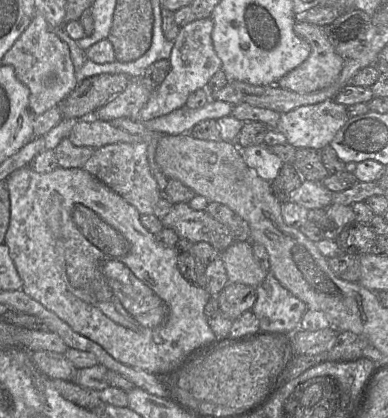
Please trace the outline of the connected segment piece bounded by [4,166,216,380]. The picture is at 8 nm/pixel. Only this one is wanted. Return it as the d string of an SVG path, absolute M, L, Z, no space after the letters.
M25 166L14 171L5 181L10 199L10 222L4 243L8 246L10 256L22 279L22 290L55 313L75 332L99 344L115 360L135 369L164 377L166 380L171 378L171 376L165 376L169 370L182 364L184 366L190 350L216 336L205 316L205 306L211 295L204 287L194 286L182 276L177 267L179 255L175 248L160 245L155 236L142 225L138 210L98 178L83 168L58 167L49 173L38 173L31 166Z

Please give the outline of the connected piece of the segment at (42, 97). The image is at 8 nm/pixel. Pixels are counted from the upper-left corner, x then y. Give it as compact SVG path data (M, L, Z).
M38 12L4 54L1 64L11 65L17 79L29 88L29 109L34 116L57 106L79 84L69 46L52 31L45 17Z

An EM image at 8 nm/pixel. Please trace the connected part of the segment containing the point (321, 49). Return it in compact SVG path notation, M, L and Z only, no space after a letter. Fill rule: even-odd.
M297 16L294 31L309 43L311 52L302 64L281 77L276 85L297 93L311 93L331 85L338 78L345 60L332 46L327 36L327 28L306 22Z

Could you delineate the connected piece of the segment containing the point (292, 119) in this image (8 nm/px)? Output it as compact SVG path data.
M328 99L281 113L275 129L295 148L320 151L330 146L330 142L348 118L347 106Z

